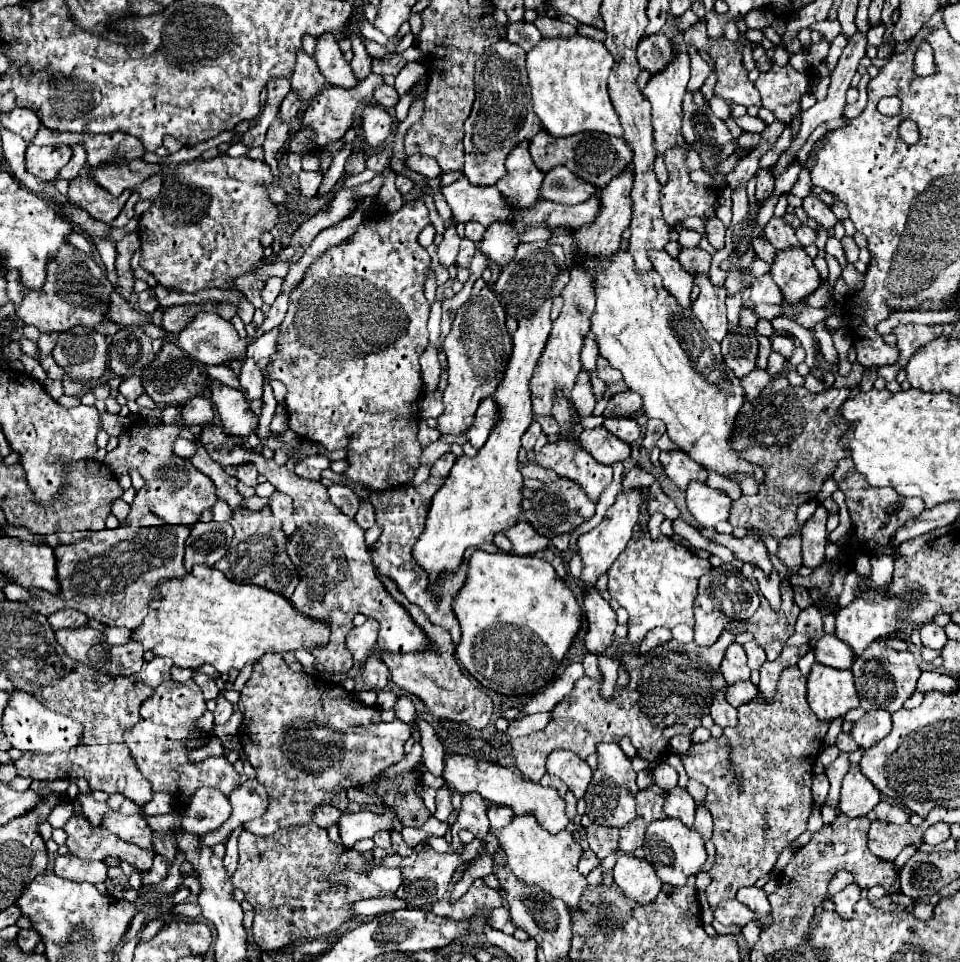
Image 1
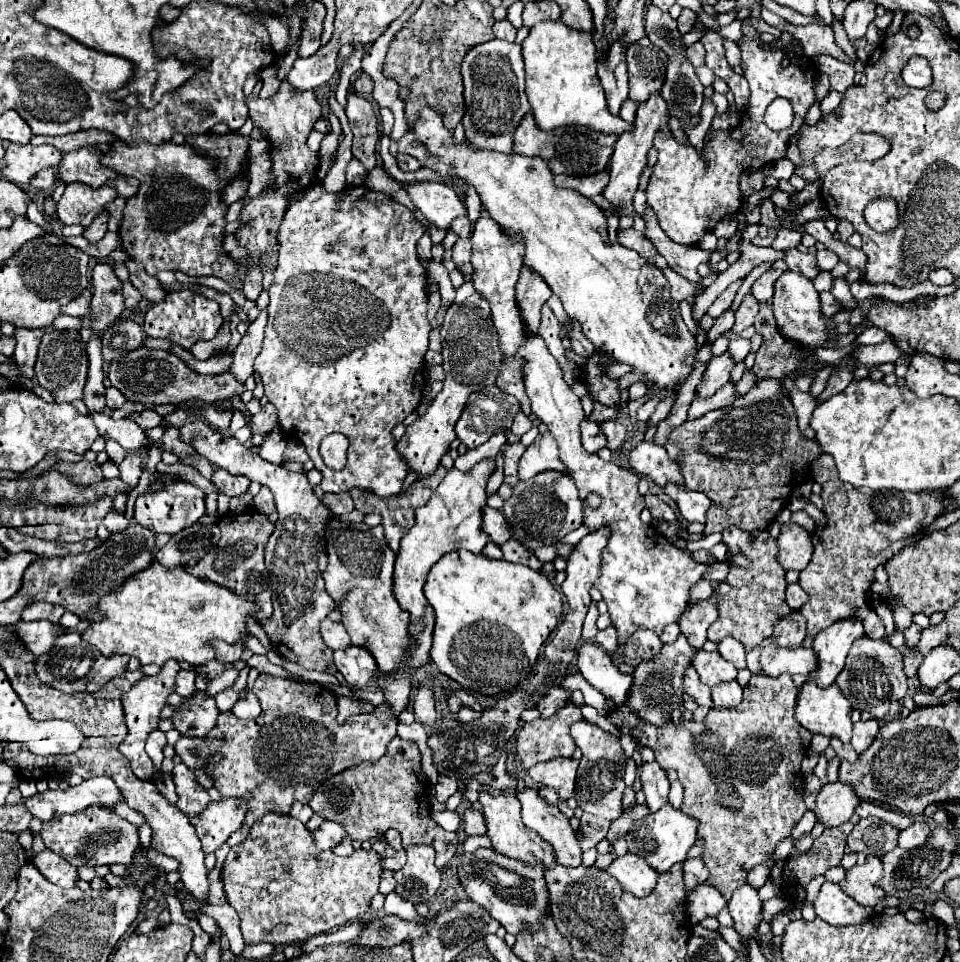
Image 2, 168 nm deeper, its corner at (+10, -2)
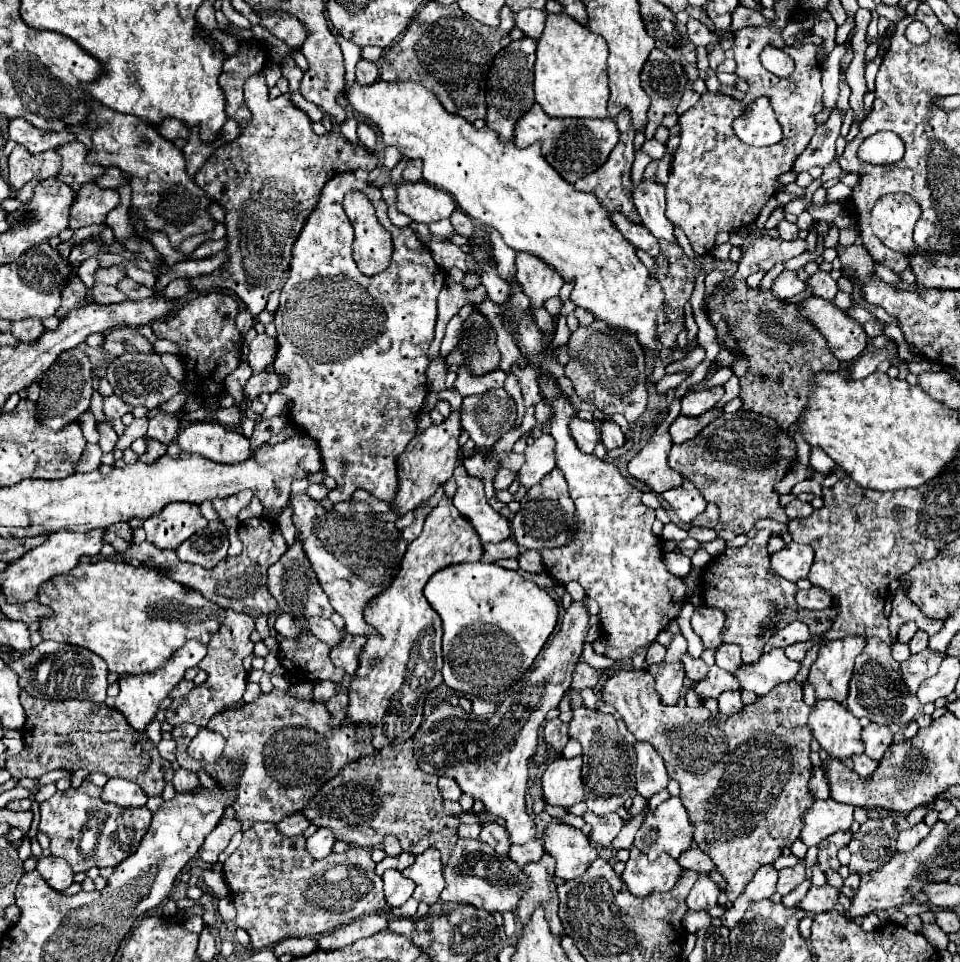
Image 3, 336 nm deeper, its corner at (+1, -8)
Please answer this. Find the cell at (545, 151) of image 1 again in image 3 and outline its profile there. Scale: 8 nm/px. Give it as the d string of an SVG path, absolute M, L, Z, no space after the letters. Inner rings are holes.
M535 103L517 121L513 131L513 141L521 149L539 143L543 157L553 165L553 169L559 171L561 177L567 179L569 183L575 183L577 179L585 177L587 173L593 173L607 161L611 149L619 141L619 131L613 119L575 119L575 117L551 119Z

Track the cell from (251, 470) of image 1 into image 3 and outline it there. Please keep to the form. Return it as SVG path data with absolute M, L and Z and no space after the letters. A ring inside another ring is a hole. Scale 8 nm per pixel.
M245 489L245 491L239 491L239 493L231 495L231 497L225 497L223 501L215 499L211 505L213 505L213 509L217 511L219 519L225 521L225 519L237 517L237 513L239 513L243 507L247 507L251 499L253 499L253 493L251 493L249 489Z

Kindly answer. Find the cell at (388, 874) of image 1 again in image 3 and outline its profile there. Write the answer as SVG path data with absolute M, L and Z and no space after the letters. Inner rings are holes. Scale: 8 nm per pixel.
M387 869L383 875L381 875L383 883L385 883L385 901L387 905L391 907L401 907L411 895L413 895L413 889L415 885L411 883L411 879L403 877L401 871L397 869Z

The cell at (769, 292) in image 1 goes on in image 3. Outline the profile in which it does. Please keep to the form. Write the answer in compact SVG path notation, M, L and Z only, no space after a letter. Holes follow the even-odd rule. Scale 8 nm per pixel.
M785 269L773 283L773 293L779 295L781 299L791 299L795 295L799 295L805 289L805 283L797 277L795 271Z

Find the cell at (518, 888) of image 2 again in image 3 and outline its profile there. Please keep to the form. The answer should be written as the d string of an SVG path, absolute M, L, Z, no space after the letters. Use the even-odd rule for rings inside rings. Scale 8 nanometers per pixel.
M459 839L455 843L455 849L443 867L443 877L447 883L441 893L443 901L469 903L487 909L489 913L515 911L519 893L527 889L527 877L523 877L521 867L509 857L499 857L487 843L481 843L479 839Z

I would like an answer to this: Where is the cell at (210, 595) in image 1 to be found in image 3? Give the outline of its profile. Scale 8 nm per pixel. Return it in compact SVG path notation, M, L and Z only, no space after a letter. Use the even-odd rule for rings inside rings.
M95 561L77 565L67 575L57 575L39 587L41 605L51 607L49 617L39 617L43 639L75 643L97 653L111 673L149 673L163 665L173 651L189 639L207 643L219 629L225 609L207 601L199 591L185 591L181 583L159 577L155 569L133 567L121 561Z

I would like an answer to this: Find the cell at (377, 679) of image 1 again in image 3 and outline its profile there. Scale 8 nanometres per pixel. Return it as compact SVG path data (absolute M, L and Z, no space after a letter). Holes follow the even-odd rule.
M343 629L341 631L341 641L331 649L331 661L333 661L333 665L343 667L345 673L353 675L355 673L355 665L359 665L357 659L359 659L363 641L367 641L365 635L349 635Z

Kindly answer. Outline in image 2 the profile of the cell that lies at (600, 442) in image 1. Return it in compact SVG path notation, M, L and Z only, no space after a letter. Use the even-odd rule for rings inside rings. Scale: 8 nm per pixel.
M584 419L580 423L580 433L582 433L582 445L588 453L598 453L600 449L608 447L608 441L606 441L606 435L602 433L600 425L598 423L592 423L588 419Z

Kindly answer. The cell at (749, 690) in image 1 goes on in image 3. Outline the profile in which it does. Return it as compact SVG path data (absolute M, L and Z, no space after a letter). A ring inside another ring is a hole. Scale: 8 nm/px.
M725 691L717 701L719 701L719 711L725 713L725 715L737 713L743 707L741 693L739 691Z

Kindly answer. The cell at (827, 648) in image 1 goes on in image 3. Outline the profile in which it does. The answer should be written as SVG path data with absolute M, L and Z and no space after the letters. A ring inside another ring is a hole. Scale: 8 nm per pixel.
M771 649L769 653L763 653L757 663L741 665L733 677L739 681L741 691L753 691L755 695L763 697L775 685L791 681L799 667L801 663L787 659L783 649Z

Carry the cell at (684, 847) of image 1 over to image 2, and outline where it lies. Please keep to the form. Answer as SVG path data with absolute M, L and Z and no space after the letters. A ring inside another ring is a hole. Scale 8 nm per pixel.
M672 805L662 807L662 811L650 813L644 819L638 819L634 827L628 831L626 841L628 849L634 851L638 857L642 857L646 863L650 863L652 869L658 873L668 873L672 865L684 863L688 857L688 851L696 845L696 819L690 819L688 815L682 815L682 811L674 809Z

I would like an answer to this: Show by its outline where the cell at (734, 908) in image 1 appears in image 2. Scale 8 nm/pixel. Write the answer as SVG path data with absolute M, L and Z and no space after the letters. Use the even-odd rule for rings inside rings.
M702 883L688 895L686 907L688 907L692 925L696 925L698 921L702 921L706 917L716 917L726 907L726 899L722 895L718 895L718 891L714 891L714 887L710 887L708 883Z

